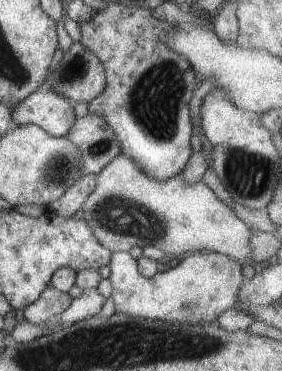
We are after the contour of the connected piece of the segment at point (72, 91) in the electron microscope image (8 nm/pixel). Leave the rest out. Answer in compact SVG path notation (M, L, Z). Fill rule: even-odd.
M80 41L72 42L67 52L56 54L50 73L51 84L43 82L38 90L55 91L67 97L73 104L88 103L106 85L105 68L100 57L95 56Z

